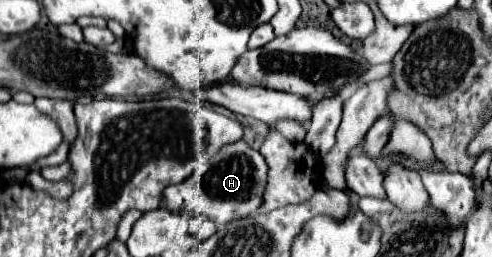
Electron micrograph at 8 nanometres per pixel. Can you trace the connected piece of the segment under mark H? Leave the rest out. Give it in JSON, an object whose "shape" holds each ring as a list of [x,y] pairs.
{"shape":[[[245,140],[225,144],[217,150],[217,154],[199,166],[187,180],[175,186],[167,186],[163,196],[167,198],[165,206],[175,212],[199,214],[203,218],[213,220],[215,224],[227,224],[231,220],[239,220],[255,214],[263,204],[263,194],[267,188],[269,166],[261,152],[253,150]]]}

